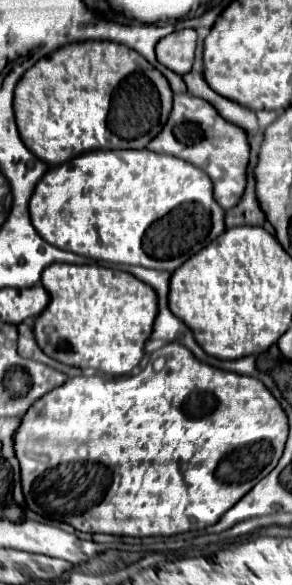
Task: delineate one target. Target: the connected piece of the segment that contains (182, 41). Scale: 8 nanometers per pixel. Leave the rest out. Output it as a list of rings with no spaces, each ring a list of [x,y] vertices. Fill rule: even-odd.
[[[177,30],[157,42],[157,60],[177,74],[187,74],[195,62],[197,32],[195,30]]]

